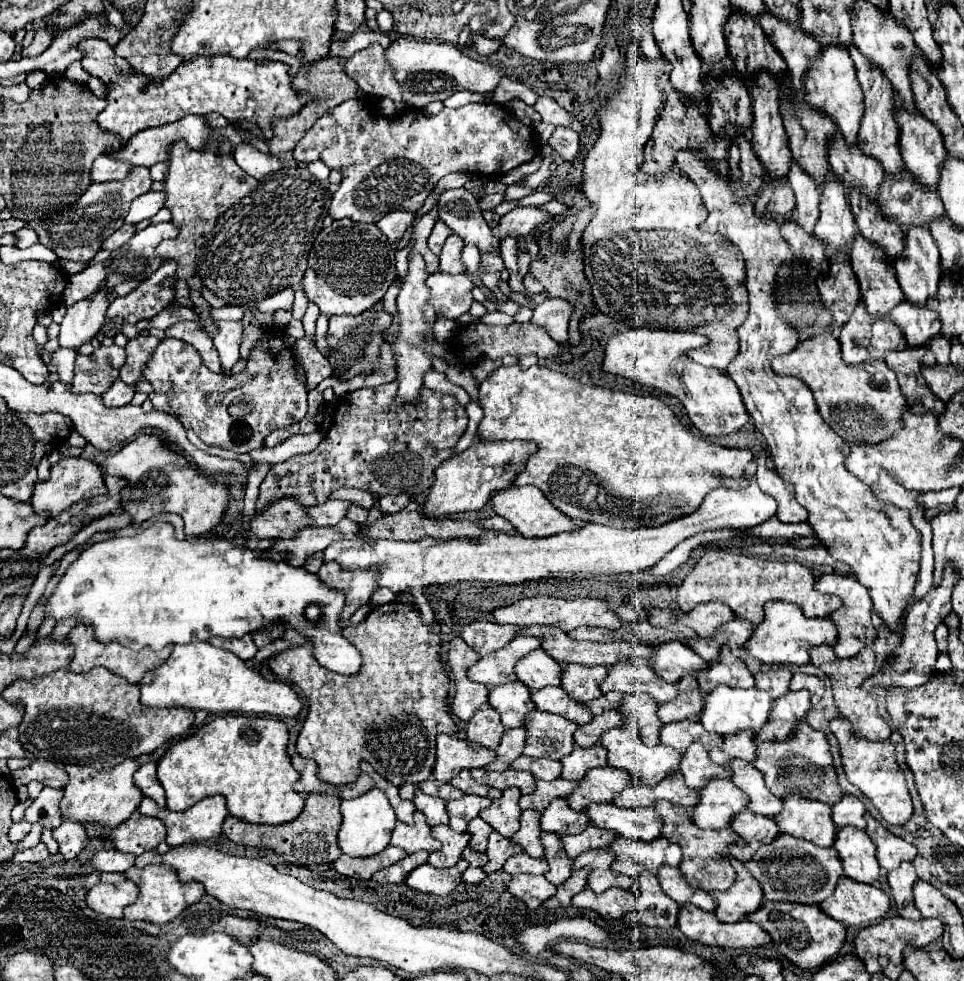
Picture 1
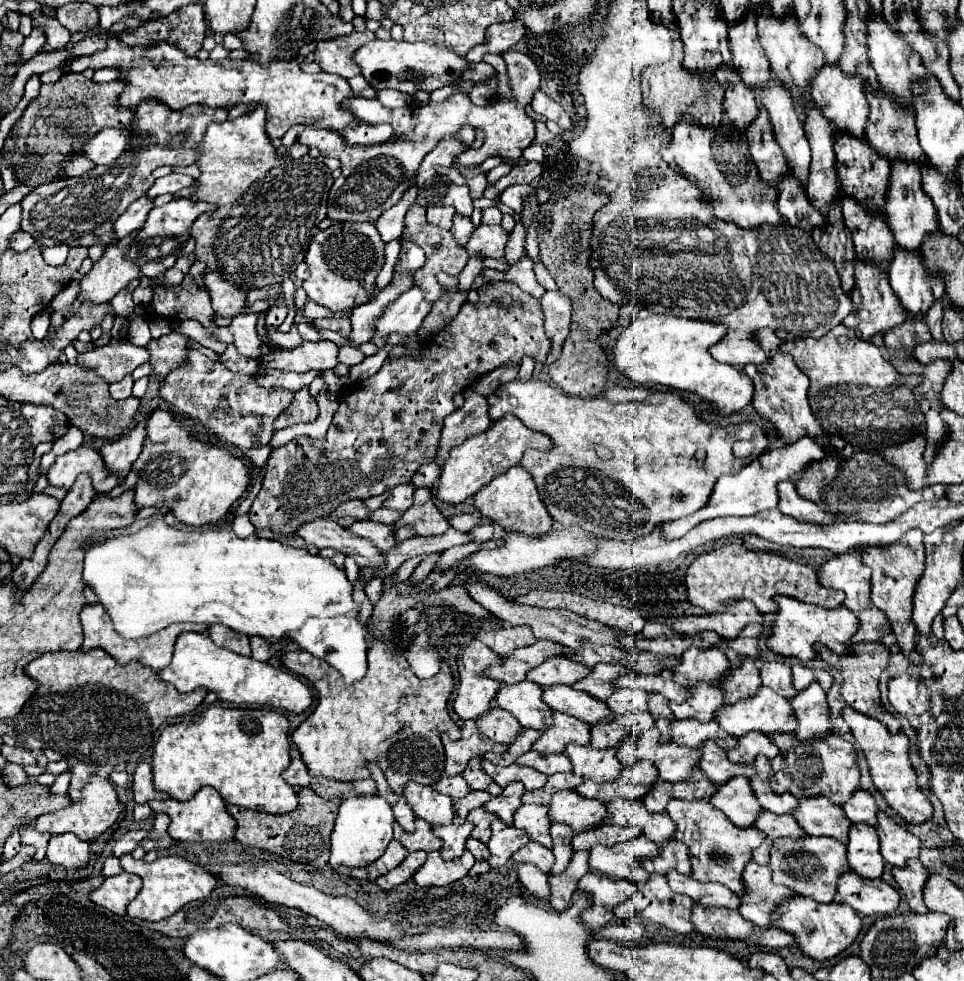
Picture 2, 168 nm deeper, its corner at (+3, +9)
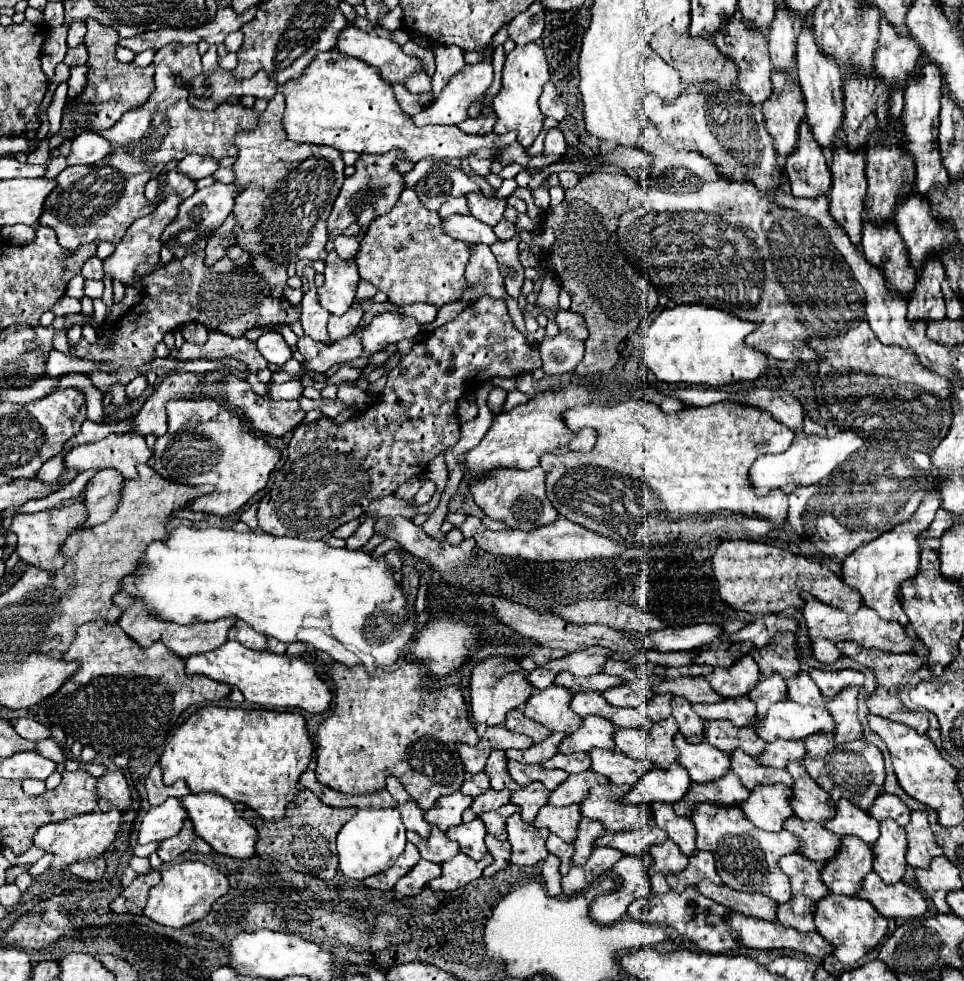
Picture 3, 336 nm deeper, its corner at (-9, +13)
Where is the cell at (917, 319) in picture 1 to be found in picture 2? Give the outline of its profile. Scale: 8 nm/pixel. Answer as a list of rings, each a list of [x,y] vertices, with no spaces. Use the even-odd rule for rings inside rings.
[[[896,249],[888,279],[910,317],[926,315],[932,303],[944,297],[942,281],[930,281],[930,277],[926,277],[920,253],[898,253]]]

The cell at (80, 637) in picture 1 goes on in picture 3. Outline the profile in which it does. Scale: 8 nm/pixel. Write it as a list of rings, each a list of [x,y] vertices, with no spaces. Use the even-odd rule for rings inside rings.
[[[118,593],[114,597],[114,603],[124,609],[118,625],[140,645],[140,647],[150,647],[156,641],[162,641],[164,645],[168,645],[176,655],[180,657],[190,657],[190,655],[198,655],[198,653],[206,653],[212,651],[216,647],[220,647],[226,639],[228,639],[228,631],[230,627],[236,623],[236,617],[228,617],[228,619],[218,619],[214,623],[194,623],[194,625],[176,625],[172,621],[160,621],[158,615],[152,615],[146,607],[142,609],[140,601],[128,593]]]

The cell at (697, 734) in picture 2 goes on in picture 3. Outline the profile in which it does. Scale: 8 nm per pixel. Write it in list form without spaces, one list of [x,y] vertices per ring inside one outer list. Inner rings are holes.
[[[706,721],[704,739],[722,749],[732,753],[734,749],[742,749],[752,757],[760,757],[766,749],[766,743],[754,733],[754,727],[736,727],[730,721]]]

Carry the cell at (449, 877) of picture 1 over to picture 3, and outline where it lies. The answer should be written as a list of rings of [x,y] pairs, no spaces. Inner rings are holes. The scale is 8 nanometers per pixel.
[[[458,853],[454,859],[442,863],[442,875],[434,881],[430,881],[430,889],[432,891],[454,891],[460,889],[464,885],[468,885],[470,881],[478,879],[482,875],[482,871],[492,865],[492,855],[488,853],[484,859],[480,861],[470,861],[470,857],[466,857],[464,853]]]

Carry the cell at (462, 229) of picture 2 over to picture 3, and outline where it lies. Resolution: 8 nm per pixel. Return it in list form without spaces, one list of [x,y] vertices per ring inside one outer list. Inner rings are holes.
[[[480,191],[478,193],[468,193],[468,205],[470,205],[470,213],[480,219],[482,223],[494,227],[502,215],[504,215],[504,209],[506,209],[506,199],[500,199],[500,197],[486,197],[482,195]]]

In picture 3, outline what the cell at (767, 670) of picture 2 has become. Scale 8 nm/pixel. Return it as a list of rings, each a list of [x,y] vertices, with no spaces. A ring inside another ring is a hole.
[[[802,673],[802,677],[792,677],[786,683],[788,683],[788,697],[792,701],[800,705],[824,705],[824,697],[808,673]]]

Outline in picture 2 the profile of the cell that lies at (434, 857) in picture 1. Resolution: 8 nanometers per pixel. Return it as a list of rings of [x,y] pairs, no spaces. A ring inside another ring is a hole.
[[[466,821],[462,825],[434,825],[432,831],[436,837],[440,837],[444,841],[444,845],[440,849],[442,859],[450,861],[450,859],[460,857],[466,851],[464,843],[470,837],[472,825],[470,825],[470,821]]]

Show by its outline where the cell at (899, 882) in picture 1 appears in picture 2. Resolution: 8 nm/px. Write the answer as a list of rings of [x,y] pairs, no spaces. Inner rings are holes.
[[[910,859],[906,867],[892,867],[894,881],[898,883],[900,891],[906,897],[906,903],[914,913],[928,913],[924,901],[922,901],[922,887],[928,881],[928,871],[920,863],[920,859]]]

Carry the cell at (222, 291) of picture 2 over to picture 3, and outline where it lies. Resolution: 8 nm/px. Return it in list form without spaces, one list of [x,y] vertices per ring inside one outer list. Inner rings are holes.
[[[258,255],[254,259],[254,263],[256,263],[256,269],[260,269],[260,273],[270,283],[272,297],[282,297],[284,295],[284,285],[286,285],[286,279],[288,279],[286,265],[276,265],[266,255]]]

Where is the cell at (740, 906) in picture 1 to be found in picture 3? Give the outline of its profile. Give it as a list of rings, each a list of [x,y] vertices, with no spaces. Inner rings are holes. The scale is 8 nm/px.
[[[794,853],[794,855],[786,855],[780,859],[780,869],[790,877],[792,881],[792,901],[788,903],[782,903],[778,907],[778,923],[786,925],[786,927],[792,927],[800,933],[812,933],[816,931],[816,925],[814,925],[814,911],[816,911],[816,903],[824,897],[830,895],[830,889],[824,885],[824,881],[820,879],[820,871],[824,869],[824,863],[820,861],[812,861],[800,853]]]

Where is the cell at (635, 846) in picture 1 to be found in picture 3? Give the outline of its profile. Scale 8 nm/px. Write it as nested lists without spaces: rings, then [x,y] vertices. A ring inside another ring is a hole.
[[[700,851],[700,853],[696,853],[694,857],[690,857],[688,867],[686,867],[682,873],[674,875],[670,889],[676,891],[676,893],[682,893],[682,891],[688,889],[688,887],[694,887],[694,889],[696,889],[696,885],[698,885],[702,879],[710,879],[710,881],[716,883],[716,885],[724,885],[722,879],[718,877],[718,873],[716,873],[714,857],[712,857],[712,853],[708,853],[708,851]]]

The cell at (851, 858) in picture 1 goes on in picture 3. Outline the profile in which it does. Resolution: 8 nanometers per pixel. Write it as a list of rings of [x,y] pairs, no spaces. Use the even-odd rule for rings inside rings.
[[[896,821],[880,823],[880,839],[872,845],[874,851],[874,871],[882,877],[886,885],[902,881],[906,871],[906,831]]]

